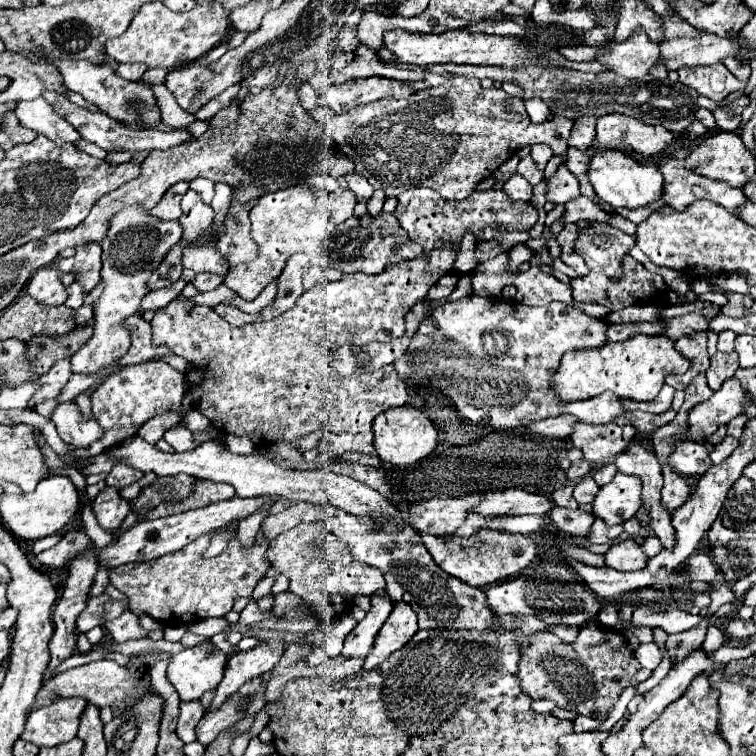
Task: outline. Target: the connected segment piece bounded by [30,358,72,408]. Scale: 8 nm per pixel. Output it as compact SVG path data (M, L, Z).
M64 358L64 360L58 360L46 374L40 376L40 388L38 392L34 394L32 402L30 402L30 408L34 408L38 402L42 402L44 398L54 398L60 394L60 390L66 386L68 378L72 376L72 370L70 370L70 358Z

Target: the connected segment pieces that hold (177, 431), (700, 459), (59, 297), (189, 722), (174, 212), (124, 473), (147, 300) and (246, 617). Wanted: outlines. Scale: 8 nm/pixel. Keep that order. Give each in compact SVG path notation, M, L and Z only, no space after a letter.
M174 426L164 432L164 440L176 450L176 452L186 452L194 448L192 442L192 432L186 426Z
M692 440L680 444L674 450L670 464L684 476L702 476L704 472L708 472L708 468L712 468L706 444L696 444Z
M40 268L36 274L28 280L26 292L34 296L38 302L60 306L66 302L66 286L60 280L60 272L56 268Z
M192 700L192 702L182 702L180 704L180 718L178 718L178 726L176 726L176 734L178 738L188 744L194 742L194 728L200 722L200 718L204 716L206 708L200 704L200 700Z
M178 182L174 184L164 196L162 200L150 210L152 216L160 218L160 220L178 220L180 218L180 200L182 196L188 192L188 184L186 182Z
M118 462L118 464L110 470L110 474L108 474L108 478L106 478L106 484L108 484L108 486L114 486L114 488L124 488L124 486L128 486L128 484L140 480L142 476L144 476L144 474L142 474L140 470L132 468L132 466L124 464L124 462Z
M176 280L172 286L166 286L166 288L160 288L160 290L152 290L144 296L142 300L142 310L160 310L164 308L168 302L172 302L174 298L180 296L182 288L186 286L186 280Z
M253 600L240 613L240 619L238 622L250 625L272 617L274 617L272 611L262 612L258 607L257 602Z

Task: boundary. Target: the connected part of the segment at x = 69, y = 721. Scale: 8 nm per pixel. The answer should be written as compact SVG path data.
M60 698L28 714L22 740L36 746L56 746L76 738L78 720L86 702L82 698Z

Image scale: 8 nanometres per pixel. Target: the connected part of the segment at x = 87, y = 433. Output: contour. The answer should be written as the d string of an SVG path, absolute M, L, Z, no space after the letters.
M60 402L52 410L50 420L56 424L60 438L66 444L74 444L78 448L86 448L102 436L102 428L98 426L96 418L84 418L74 402Z

